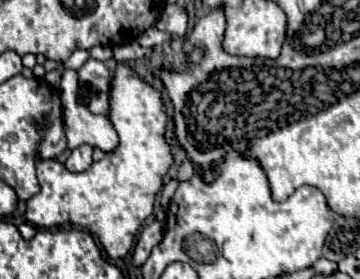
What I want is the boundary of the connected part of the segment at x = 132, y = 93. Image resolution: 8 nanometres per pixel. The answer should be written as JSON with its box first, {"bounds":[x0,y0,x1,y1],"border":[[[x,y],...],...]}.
{"bounds":[25,64,173,260],"border":[[[125,64],[115,66],[115,74],[113,74],[113,82],[111,82],[109,118],[119,134],[119,146],[115,152],[105,154],[103,160],[93,162],[85,172],[73,174],[73,172],[65,170],[65,166],[61,166],[61,162],[57,162],[57,160],[39,160],[35,156],[37,180],[39,180],[41,190],[31,200],[27,200],[25,218],[33,226],[41,226],[41,228],[55,228],[55,226],[65,226],[65,224],[87,228],[99,238],[107,256],[111,260],[119,260],[133,246],[135,234],[141,228],[141,224],[153,214],[155,196],[163,186],[163,176],[167,174],[169,166],[173,164],[173,156],[169,152],[169,146],[165,144],[167,116],[165,116],[165,108],[161,102],[161,94],[153,86],[149,86],[141,78],[137,78],[131,72],[131,68]]]}

